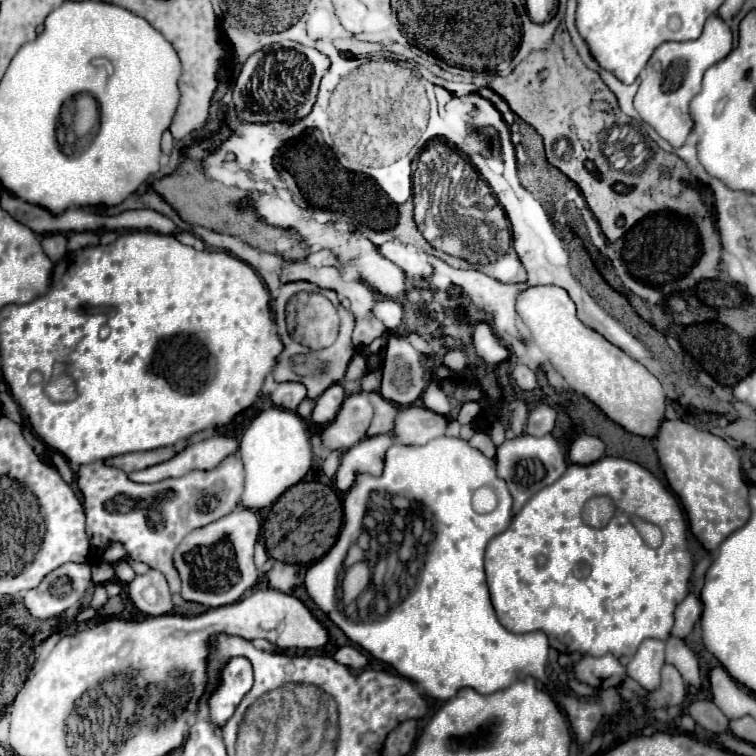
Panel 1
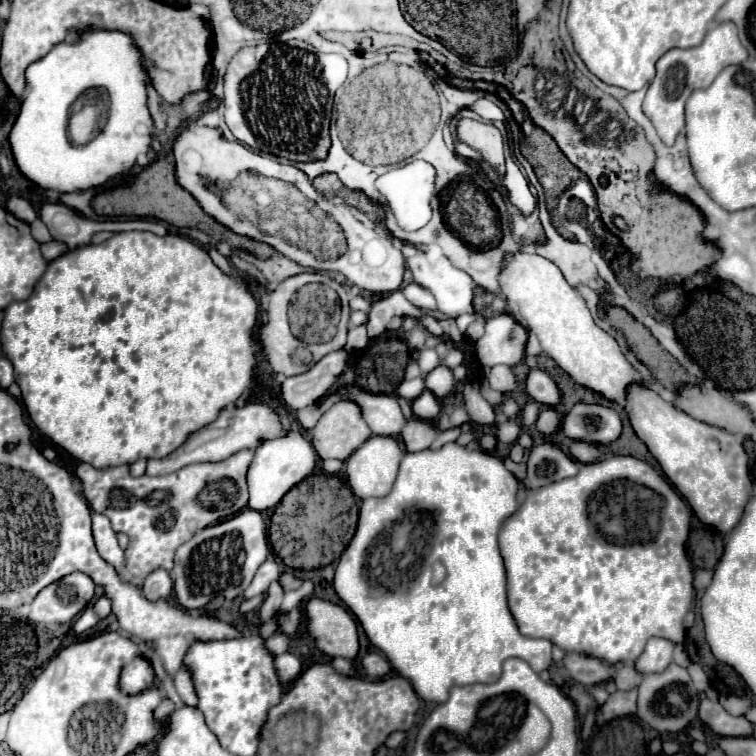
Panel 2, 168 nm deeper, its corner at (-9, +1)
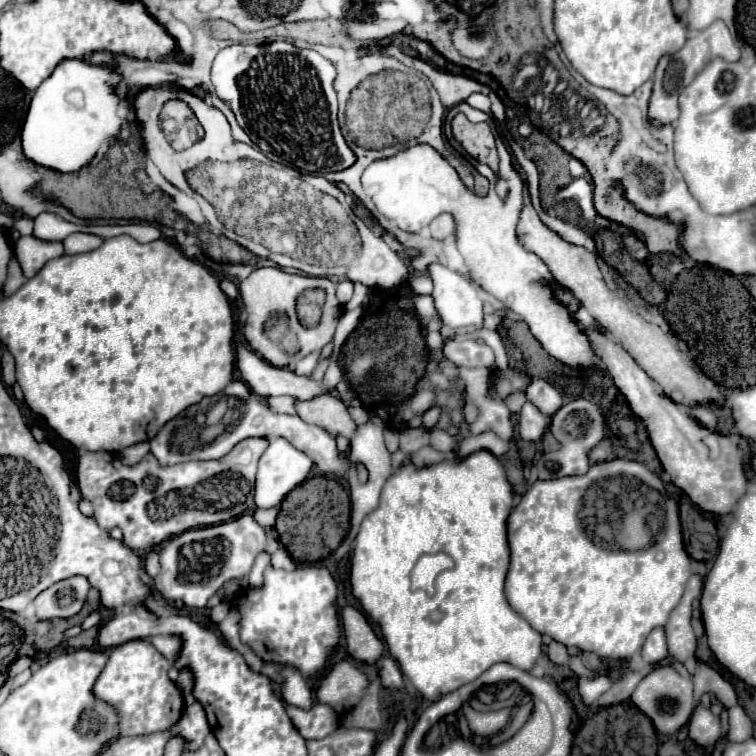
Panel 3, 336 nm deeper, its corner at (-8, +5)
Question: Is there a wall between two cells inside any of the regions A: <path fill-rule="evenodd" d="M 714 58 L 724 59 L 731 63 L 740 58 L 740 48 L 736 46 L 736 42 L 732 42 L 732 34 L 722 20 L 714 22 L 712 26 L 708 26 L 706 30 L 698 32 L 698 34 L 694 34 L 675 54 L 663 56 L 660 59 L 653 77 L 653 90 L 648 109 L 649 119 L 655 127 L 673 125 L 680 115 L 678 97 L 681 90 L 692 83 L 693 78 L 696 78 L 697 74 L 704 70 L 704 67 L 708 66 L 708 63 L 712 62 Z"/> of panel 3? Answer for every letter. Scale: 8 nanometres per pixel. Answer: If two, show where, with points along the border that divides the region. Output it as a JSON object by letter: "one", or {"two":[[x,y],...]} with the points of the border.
{"A":"one"}

